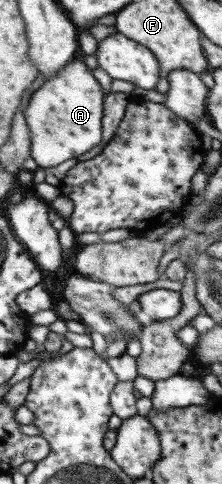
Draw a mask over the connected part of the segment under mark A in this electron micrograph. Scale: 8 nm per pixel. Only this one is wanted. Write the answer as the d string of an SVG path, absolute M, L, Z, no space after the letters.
M72 61L51 76L29 100L25 110L31 132L31 158L46 170L85 154L101 142L103 90L84 62Z

